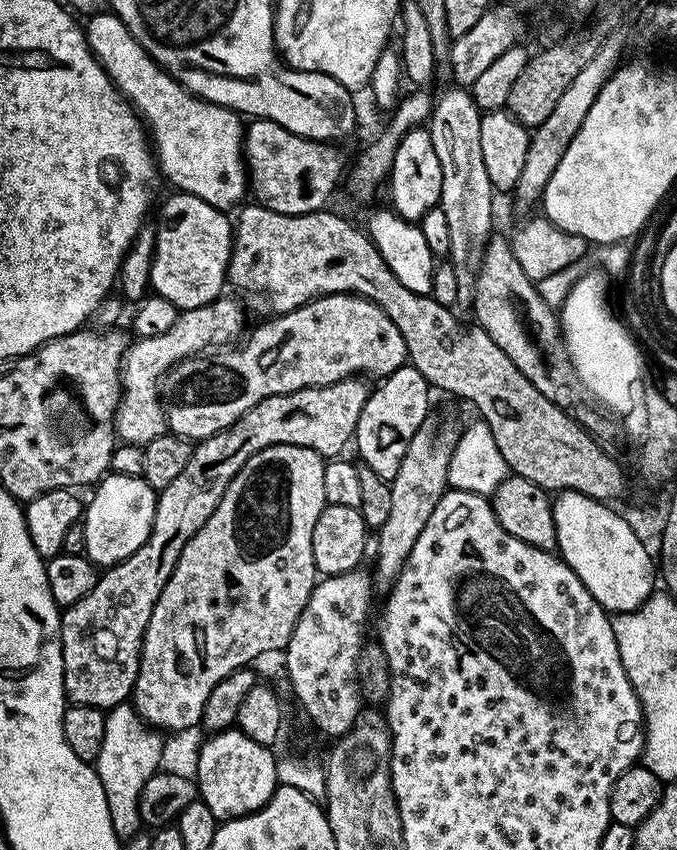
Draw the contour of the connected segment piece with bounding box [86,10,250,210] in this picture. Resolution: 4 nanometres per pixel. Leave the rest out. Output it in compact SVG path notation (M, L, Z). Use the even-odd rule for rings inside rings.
M105 10L89 15L87 20L86 35L90 50L96 55L96 61L104 67L105 74L112 79L112 85L124 95L124 99L135 108L137 116L144 121L150 133L150 144L154 149L159 175L163 179L165 176L173 184L173 189L194 194L202 198L202 202L210 202L210 206L221 210L229 210L228 208L232 207L235 209L245 199L244 191L247 193L250 188L244 162L246 124L241 113L204 100L186 90L184 84L178 83L170 72L158 62L154 62L154 58L150 58L138 38L130 34L126 22L122 22L122 18L118 18L115 12Z

